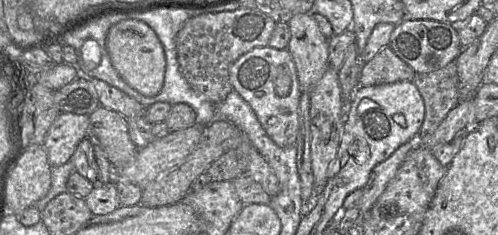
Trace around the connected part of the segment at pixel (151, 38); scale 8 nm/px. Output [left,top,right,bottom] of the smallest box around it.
[106,19,166,96]

